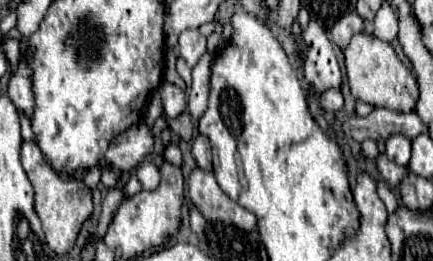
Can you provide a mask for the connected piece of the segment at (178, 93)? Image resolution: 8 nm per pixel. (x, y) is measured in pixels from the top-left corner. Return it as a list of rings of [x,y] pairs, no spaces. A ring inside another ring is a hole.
[[[163,82],[159,86],[159,94],[161,94],[161,100],[163,100],[163,110],[169,118],[177,118],[187,108],[185,92],[181,88],[177,88],[175,84]]]

